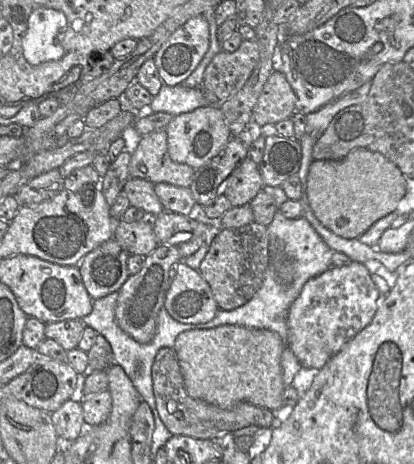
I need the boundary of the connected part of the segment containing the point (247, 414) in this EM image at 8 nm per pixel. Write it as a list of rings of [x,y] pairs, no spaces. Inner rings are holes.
[[[173,348],[159,349],[151,371],[156,409],[163,424],[172,435],[209,439],[249,425],[273,428],[274,416],[267,408],[251,403],[239,403],[234,407],[222,409],[191,397],[185,389],[182,371]]]

